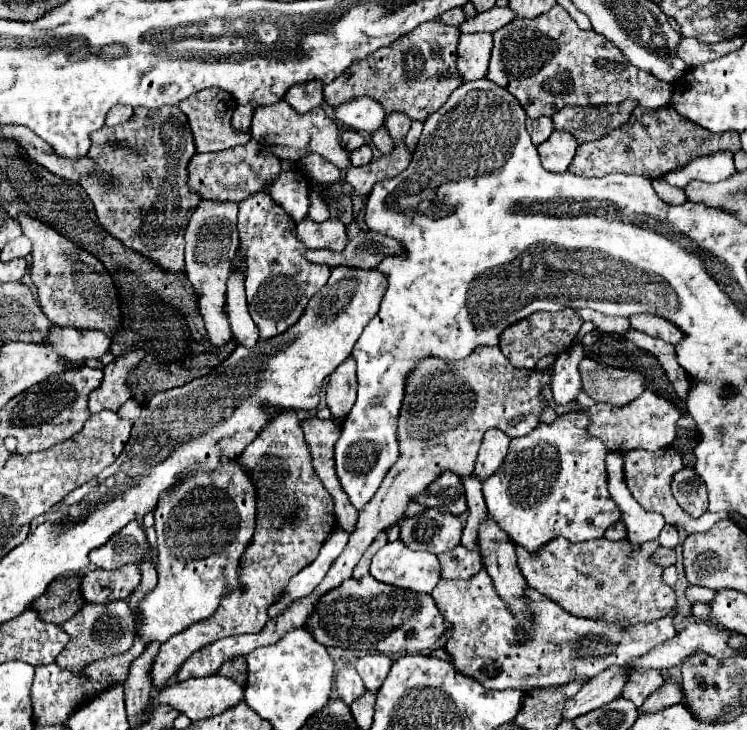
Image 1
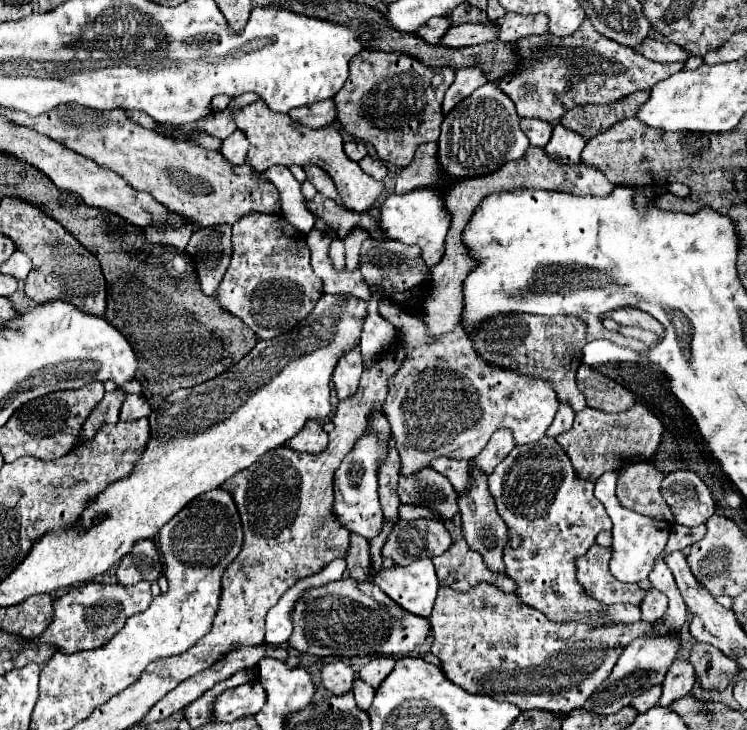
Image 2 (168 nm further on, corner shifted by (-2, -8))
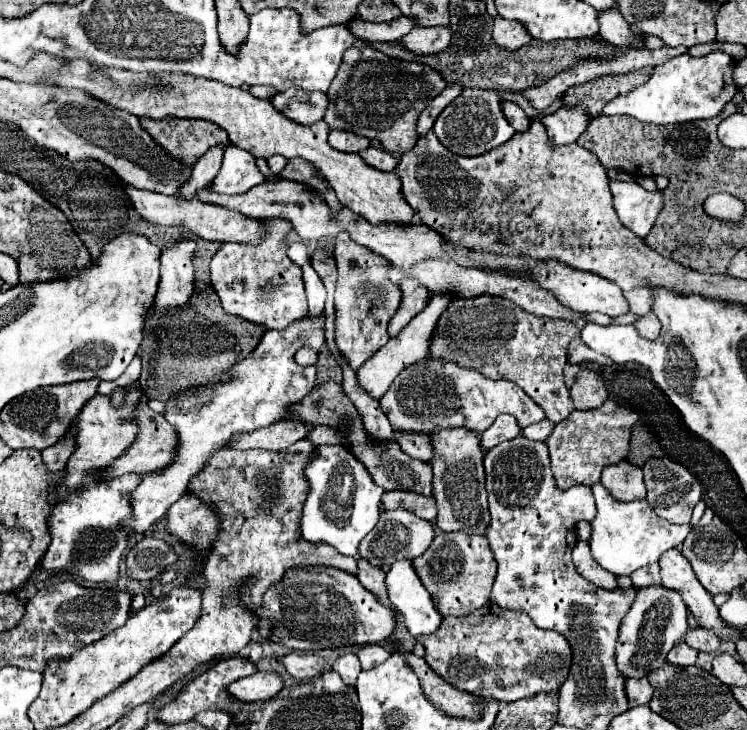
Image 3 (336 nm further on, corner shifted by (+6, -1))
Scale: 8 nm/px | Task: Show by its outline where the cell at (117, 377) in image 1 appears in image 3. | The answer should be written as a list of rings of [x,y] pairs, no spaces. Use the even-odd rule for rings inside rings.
[[[63,438],[61,442],[45,448],[41,452],[41,458],[43,458],[43,464],[47,466],[49,472],[59,472],[65,468],[67,464],[67,458],[71,456],[71,452],[75,450],[75,440],[71,438]]]

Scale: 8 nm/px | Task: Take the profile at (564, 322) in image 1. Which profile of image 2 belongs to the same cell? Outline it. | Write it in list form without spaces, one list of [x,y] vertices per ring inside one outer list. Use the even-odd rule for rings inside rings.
[[[513,313],[485,321],[481,329],[473,335],[473,343],[483,359],[499,367],[509,367],[519,373],[527,373],[531,377],[549,379],[555,385],[559,401],[569,401],[575,411],[581,411],[585,407],[585,397],[577,389],[575,373],[581,365],[581,349],[587,343],[585,333],[587,333],[585,321],[573,315],[541,317],[541,315]]]

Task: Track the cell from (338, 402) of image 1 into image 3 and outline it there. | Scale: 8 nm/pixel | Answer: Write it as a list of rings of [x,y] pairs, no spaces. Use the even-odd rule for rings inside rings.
[[[337,236],[335,264],[339,270],[335,290],[335,342],[349,366],[359,370],[371,354],[387,344],[387,324],[401,304],[401,288],[389,280],[387,272],[391,270],[391,264],[385,256],[379,256],[373,250],[347,240],[347,236]]]

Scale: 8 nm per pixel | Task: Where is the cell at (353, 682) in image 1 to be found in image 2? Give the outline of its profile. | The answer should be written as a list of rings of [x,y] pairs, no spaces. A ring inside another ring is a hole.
[[[329,663],[323,667],[323,685],[333,693],[333,695],[345,695],[351,691],[357,675],[355,671],[345,665],[345,663]]]

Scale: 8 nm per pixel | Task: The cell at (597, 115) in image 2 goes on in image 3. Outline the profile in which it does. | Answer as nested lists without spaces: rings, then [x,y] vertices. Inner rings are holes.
[[[641,68],[635,72],[619,74],[619,76],[601,76],[599,80],[591,80],[587,84],[577,84],[575,88],[569,88],[565,92],[563,104],[567,106],[585,106],[591,116],[599,116],[603,106],[613,100],[619,94],[631,92],[631,88],[637,88],[645,84],[651,76],[653,68]]]

